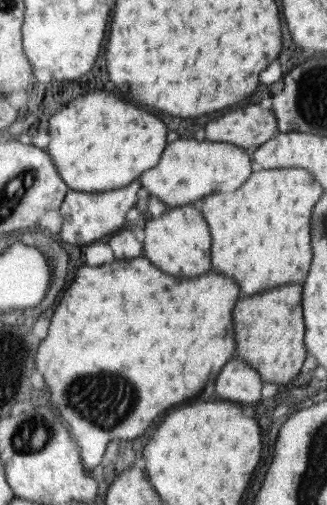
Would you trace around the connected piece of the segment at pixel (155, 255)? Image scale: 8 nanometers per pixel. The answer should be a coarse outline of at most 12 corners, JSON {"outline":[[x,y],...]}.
{"outline":[[192,205],[144,223],[144,252],[169,274],[211,268],[211,238]]}

